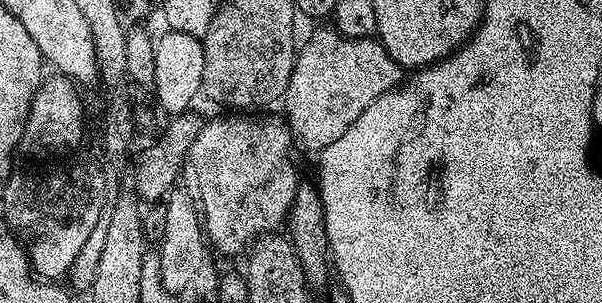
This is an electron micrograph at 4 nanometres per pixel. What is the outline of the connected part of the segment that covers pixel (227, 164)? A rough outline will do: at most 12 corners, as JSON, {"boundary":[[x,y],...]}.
{"boundary":[[281,116],[213,118],[189,149],[222,250],[282,229],[299,185]]}

